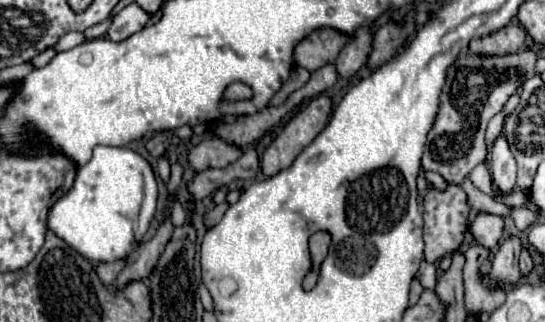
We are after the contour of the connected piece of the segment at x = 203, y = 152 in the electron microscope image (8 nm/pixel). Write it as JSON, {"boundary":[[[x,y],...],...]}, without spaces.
{"boundary":[[[211,137],[201,141],[189,151],[189,167],[195,173],[205,169],[219,169],[219,167],[227,167],[231,159],[235,161],[239,155],[241,155],[239,147],[229,145],[217,137]]]}

